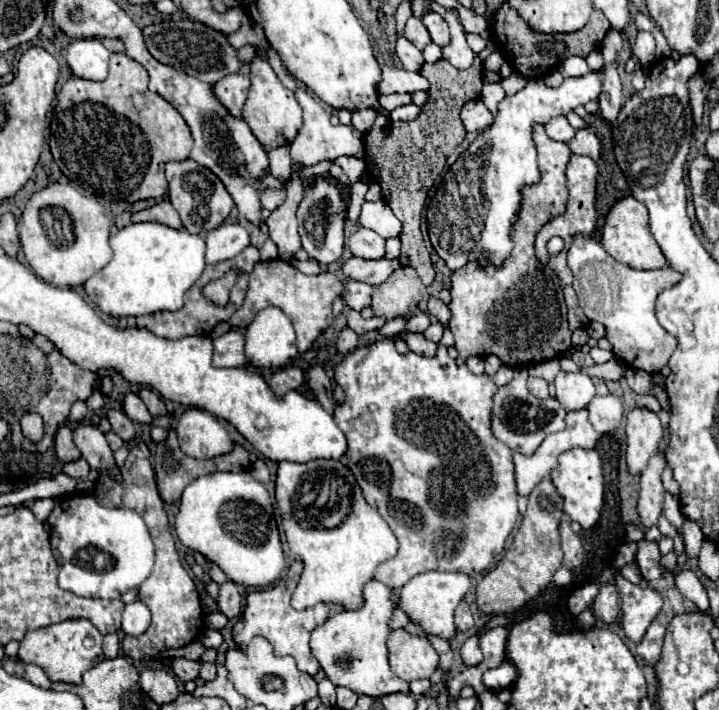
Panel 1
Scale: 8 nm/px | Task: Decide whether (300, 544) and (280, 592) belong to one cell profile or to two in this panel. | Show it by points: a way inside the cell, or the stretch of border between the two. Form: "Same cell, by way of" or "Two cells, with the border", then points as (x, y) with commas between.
Two cells, with the border (295, 558), (299, 558), (304, 563), (304, 569), (293, 593), (291, 605), (296, 610), (305, 610), (314, 607), (320, 602), (325, 602), (332, 606)

